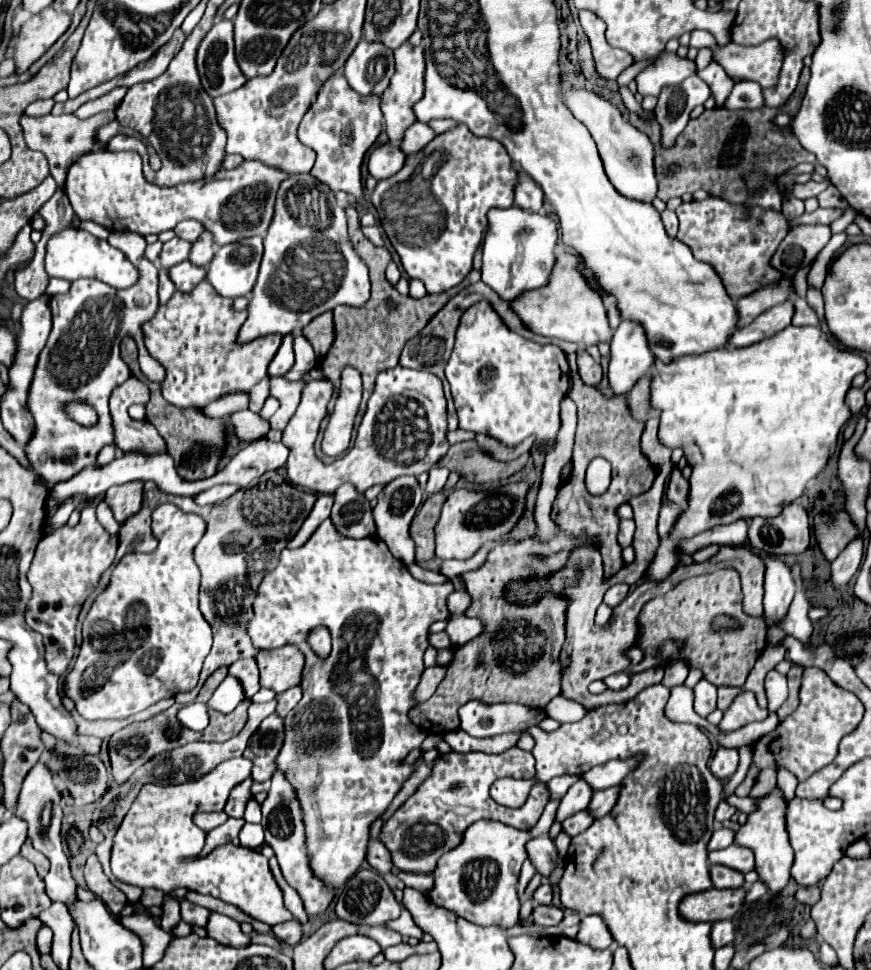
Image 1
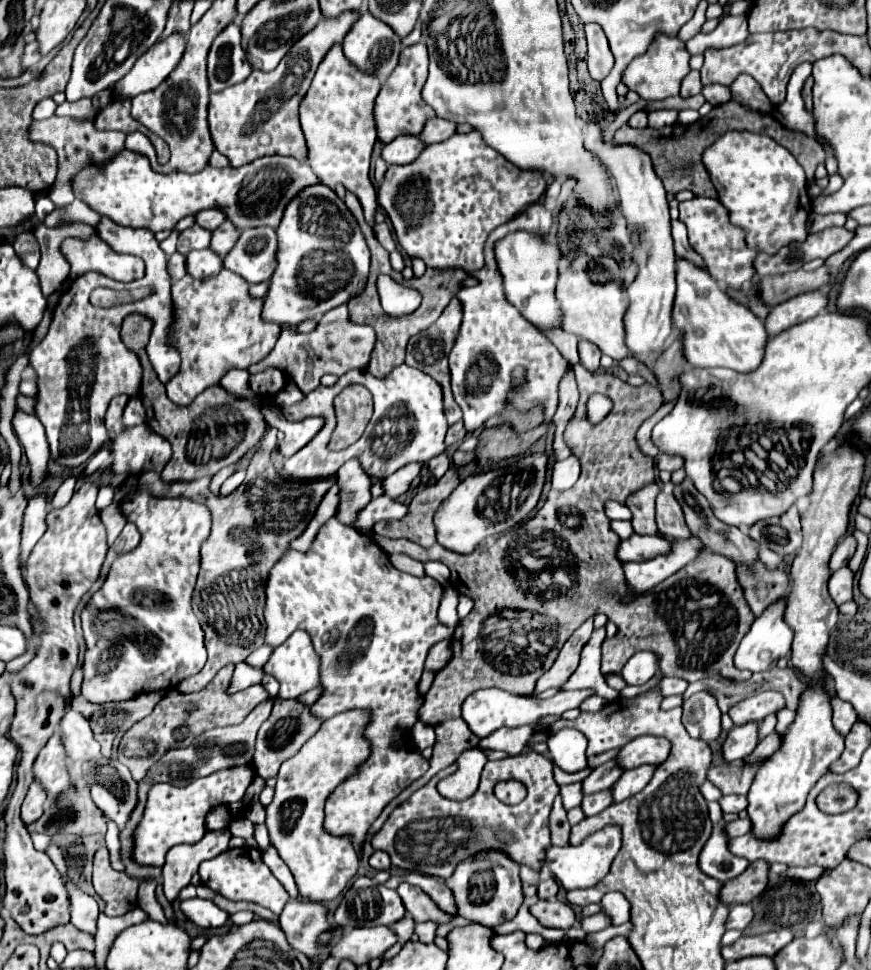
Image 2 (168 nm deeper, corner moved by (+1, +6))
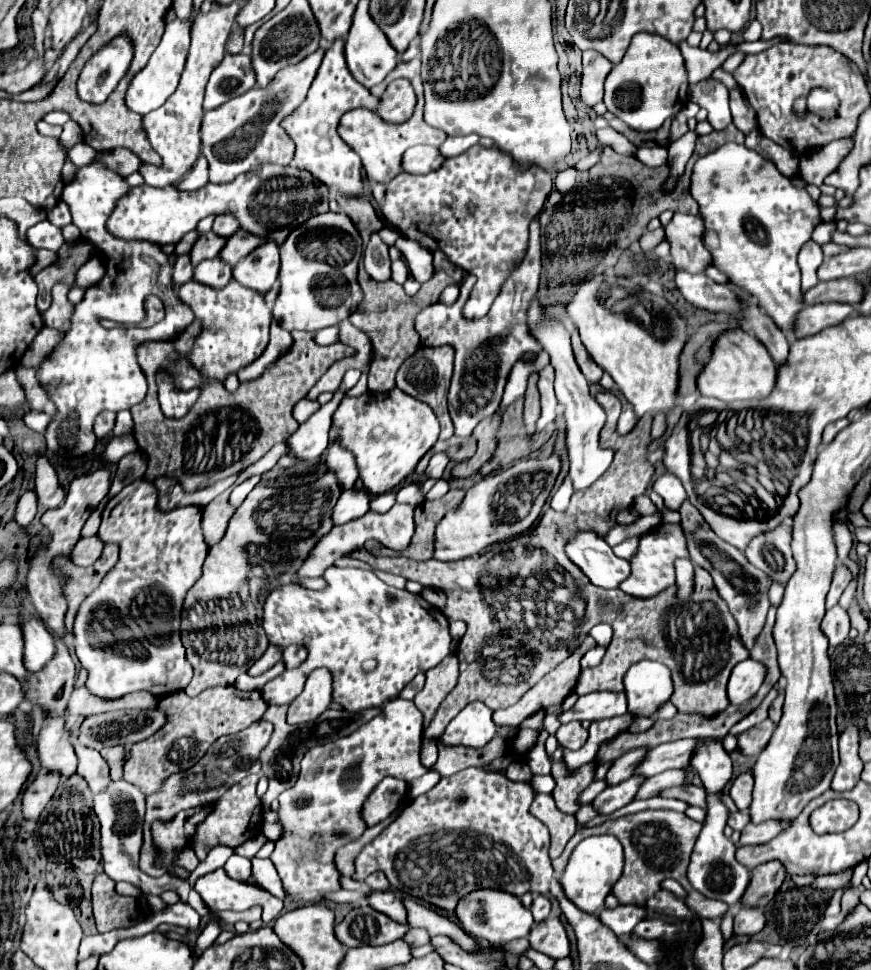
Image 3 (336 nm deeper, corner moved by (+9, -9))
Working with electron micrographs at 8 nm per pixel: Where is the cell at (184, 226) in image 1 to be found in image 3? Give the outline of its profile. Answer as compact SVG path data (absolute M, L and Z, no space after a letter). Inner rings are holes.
M220 214L220 216L216 216L216 220L214 220L212 232L218 232L218 236L232 236L238 228L240 228L240 222L236 220L236 216Z

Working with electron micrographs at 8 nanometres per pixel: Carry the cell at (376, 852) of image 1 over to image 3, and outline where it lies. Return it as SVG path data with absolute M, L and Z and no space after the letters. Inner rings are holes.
M382 872L370 874L364 882L368 884L368 888L374 888L374 890L388 890L390 888L390 882L388 882L388 878Z

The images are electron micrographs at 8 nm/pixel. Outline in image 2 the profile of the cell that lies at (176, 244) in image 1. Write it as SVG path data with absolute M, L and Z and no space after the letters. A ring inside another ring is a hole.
M194 225L178 235L178 253L190 253L194 249L208 249L210 245L210 231Z

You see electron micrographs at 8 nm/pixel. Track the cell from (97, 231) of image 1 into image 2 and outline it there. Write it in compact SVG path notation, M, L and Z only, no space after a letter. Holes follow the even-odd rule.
M75 199L60 209L55 209L46 216L43 224L48 227L56 227L66 222L83 222L96 228L100 220L100 215L92 210L86 203Z

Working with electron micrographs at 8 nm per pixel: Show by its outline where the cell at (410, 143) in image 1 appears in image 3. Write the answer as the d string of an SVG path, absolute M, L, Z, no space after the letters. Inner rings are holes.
M468 134L468 136L458 136L458 138L446 138L446 142L440 146L440 152L450 158L450 156L460 156L462 152L466 152L470 146L478 144L480 136L478 134Z

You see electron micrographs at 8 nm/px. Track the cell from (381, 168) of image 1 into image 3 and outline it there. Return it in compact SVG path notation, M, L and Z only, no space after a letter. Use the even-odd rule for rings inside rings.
M414 146L404 156L404 172L408 174L428 174L442 166L444 156L434 146Z

